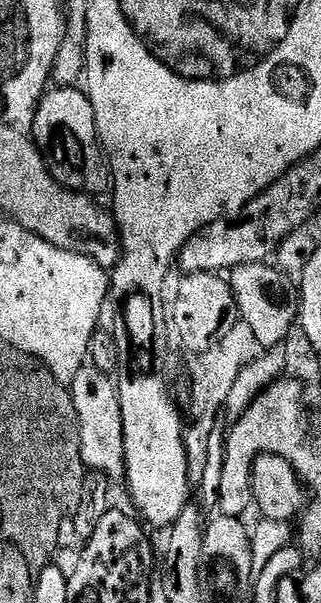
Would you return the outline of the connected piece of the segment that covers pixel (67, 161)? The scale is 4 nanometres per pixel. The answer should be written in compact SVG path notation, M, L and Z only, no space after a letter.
M63 84L60 90L48 89L39 99L35 113L30 119L30 137L35 147L47 162L51 175L66 190L76 190L78 194L99 196L112 185L109 168L99 145L96 132L96 113L93 104L82 89L74 90L74 85Z

